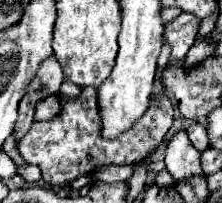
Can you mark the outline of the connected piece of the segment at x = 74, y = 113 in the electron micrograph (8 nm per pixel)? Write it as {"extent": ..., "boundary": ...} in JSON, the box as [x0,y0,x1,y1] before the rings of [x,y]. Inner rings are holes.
{"extent":[18,88,174,186],"boundary":[[[82,88],[82,94],[76,100],[62,98],[62,112],[54,120],[34,122],[28,134],[20,140],[18,152],[28,164],[36,164],[42,170],[42,180],[52,186],[66,186],[78,174],[90,174],[96,166],[106,164],[138,164],[146,158],[164,138],[168,128],[172,126],[174,106],[168,96],[162,92],[160,96],[152,96],[148,112],[124,134],[116,140],[104,140],[98,134],[100,114],[96,102],[96,88]]]}

